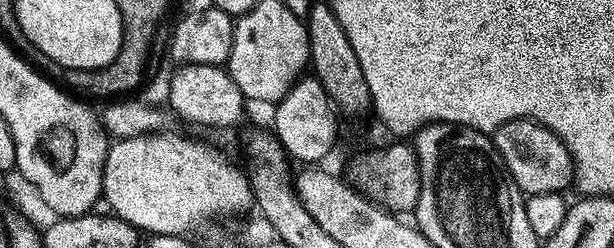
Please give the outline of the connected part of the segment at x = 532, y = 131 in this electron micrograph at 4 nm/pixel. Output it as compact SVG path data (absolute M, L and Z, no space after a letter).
M531 118L510 120L495 127L494 141L504 166L525 195L542 192L559 194L567 191L567 186L573 181L572 157L568 155L564 141L553 130L547 130L539 122L533 122Z

